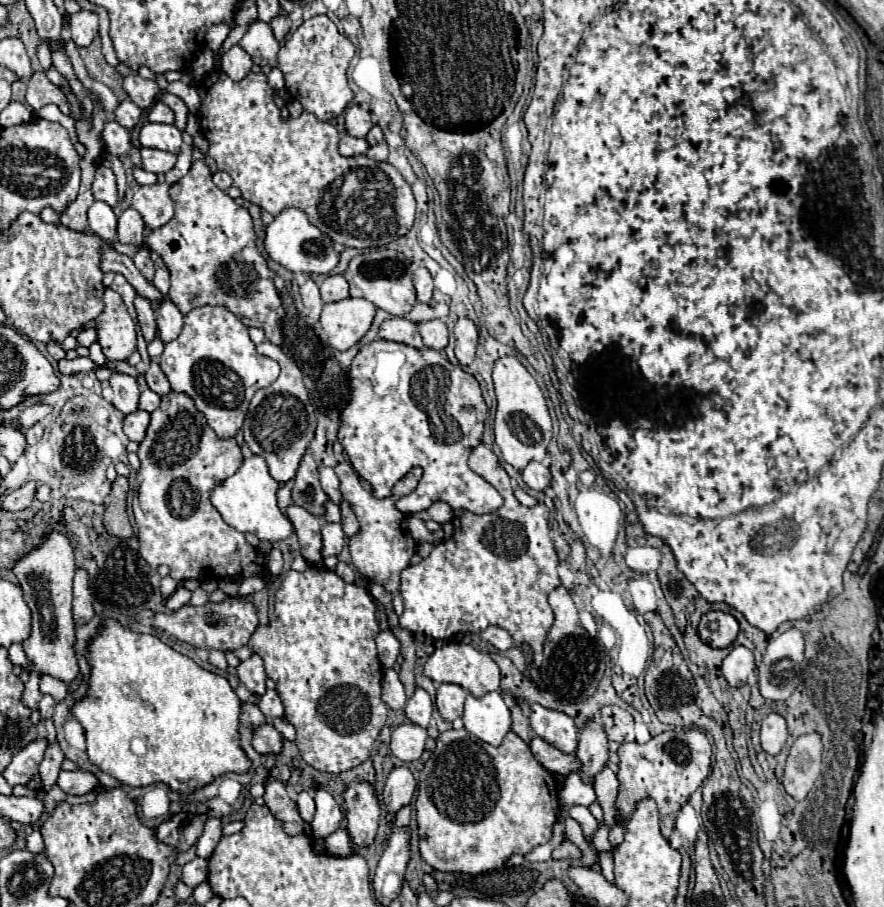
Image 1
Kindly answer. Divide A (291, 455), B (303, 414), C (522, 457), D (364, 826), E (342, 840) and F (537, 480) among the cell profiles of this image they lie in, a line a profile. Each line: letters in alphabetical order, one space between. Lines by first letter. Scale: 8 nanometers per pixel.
A B
C
D
E
F

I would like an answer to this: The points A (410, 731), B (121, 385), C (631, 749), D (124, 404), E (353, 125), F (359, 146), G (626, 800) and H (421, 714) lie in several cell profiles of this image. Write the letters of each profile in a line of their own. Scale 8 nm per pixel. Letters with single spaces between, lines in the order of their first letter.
A
B D
C G
E
F
H

